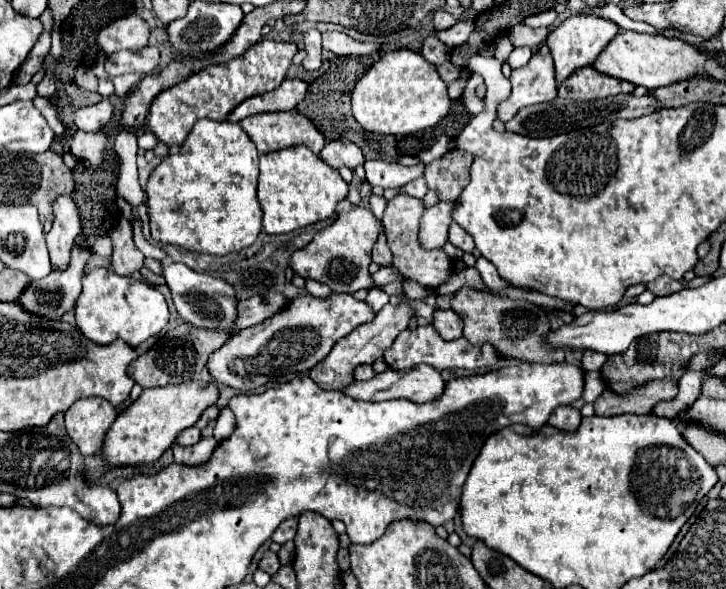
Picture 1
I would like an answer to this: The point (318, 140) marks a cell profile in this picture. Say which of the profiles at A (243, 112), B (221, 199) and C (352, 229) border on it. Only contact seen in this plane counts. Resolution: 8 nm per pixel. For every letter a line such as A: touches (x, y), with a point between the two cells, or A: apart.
A: touches (267, 112)
B: touches (249, 137)
C: apart

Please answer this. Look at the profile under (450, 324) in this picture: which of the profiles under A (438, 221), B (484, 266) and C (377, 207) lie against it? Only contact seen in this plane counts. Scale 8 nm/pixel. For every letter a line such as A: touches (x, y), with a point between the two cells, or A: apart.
A: apart
B: apart
C: apart

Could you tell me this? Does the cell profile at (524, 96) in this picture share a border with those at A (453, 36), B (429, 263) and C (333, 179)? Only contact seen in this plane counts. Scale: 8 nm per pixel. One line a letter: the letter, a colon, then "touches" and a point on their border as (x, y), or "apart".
A: apart
B: apart
C: apart

